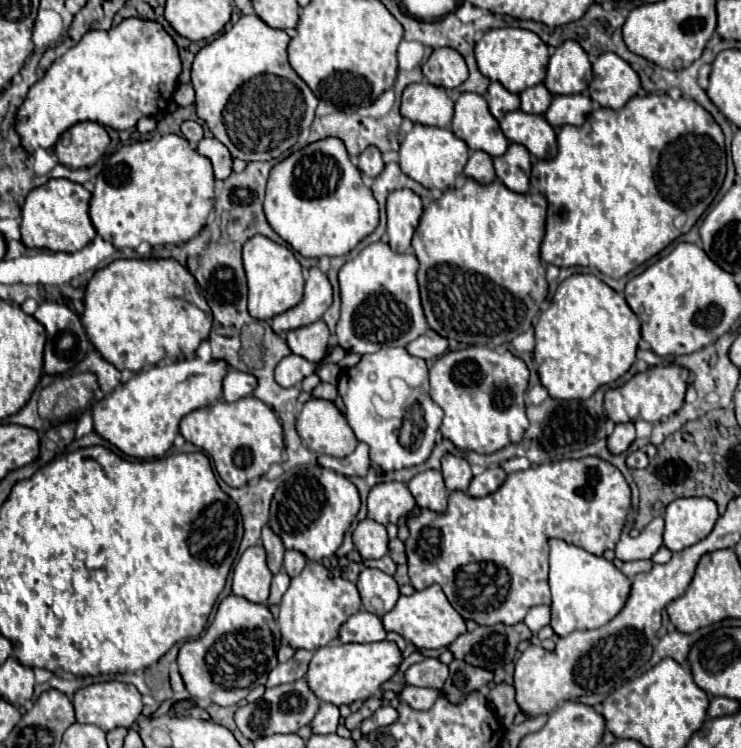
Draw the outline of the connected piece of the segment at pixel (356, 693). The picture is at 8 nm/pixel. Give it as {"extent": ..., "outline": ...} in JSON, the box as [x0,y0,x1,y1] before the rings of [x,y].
{"extent":[307,640,403,706],"outline":[[[391,640],[369,642],[369,644],[327,644],[319,648],[309,664],[307,682],[319,700],[331,702],[335,706],[351,704],[355,700],[367,700],[375,696],[379,688],[391,680],[391,676],[399,670],[403,662],[403,654],[399,646]]]}

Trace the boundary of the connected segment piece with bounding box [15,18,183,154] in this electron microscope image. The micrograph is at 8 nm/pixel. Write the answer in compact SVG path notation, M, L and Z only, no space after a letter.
M125 18L121 24L111 30L89 30L79 44L67 50L61 58L57 58L47 76L37 80L23 106L17 112L17 132L21 136L23 148L33 154L37 148L51 148L57 138L81 120L99 122L103 126L111 126L115 130L129 130L143 116L155 116L163 112L171 102L179 84L181 74L181 58L175 40L165 32L165 28L155 20L143 18Z

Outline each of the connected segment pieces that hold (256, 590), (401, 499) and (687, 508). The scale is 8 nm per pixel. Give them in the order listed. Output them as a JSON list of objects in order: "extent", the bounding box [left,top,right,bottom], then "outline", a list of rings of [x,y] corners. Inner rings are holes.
[{"extent":[233,546,271,604],"outline":[[[251,546],[241,554],[233,570],[233,594],[255,604],[267,604],[271,578],[263,546]]]},{"extent":[367,482,415,526],"outline":[[[383,482],[371,488],[367,508],[367,518],[383,526],[389,522],[395,524],[401,516],[407,516],[415,508],[415,498],[403,482]]]},{"extent":[663,498,719,552],"outline":[[[679,498],[665,510],[663,544],[671,552],[679,552],[703,540],[719,518],[717,504],[711,498]]]}]

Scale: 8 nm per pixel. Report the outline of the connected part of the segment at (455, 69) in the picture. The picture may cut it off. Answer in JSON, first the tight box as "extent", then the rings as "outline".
{"extent":[423,46,467,90],"outline":[[[447,46],[435,48],[423,64],[423,74],[431,84],[451,90],[467,80],[467,64],[457,50]]]}

